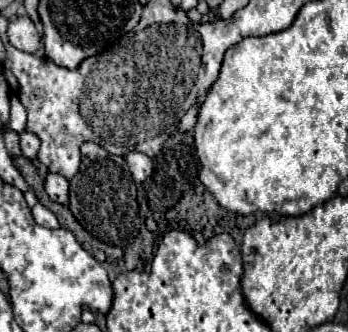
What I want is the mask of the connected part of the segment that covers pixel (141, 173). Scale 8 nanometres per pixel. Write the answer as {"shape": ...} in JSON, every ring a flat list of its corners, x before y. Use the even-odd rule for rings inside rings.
{"shape":[[129,152,125,156,129,170,133,172,133,178,137,182,143,182,151,172,153,172,153,160,149,156,145,156,143,152]]}

